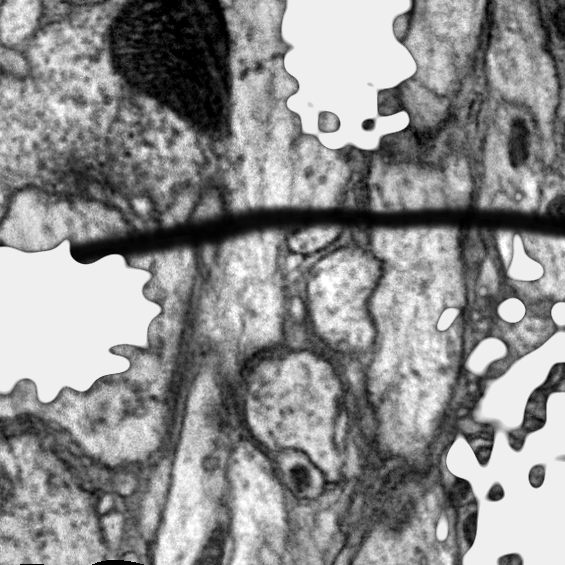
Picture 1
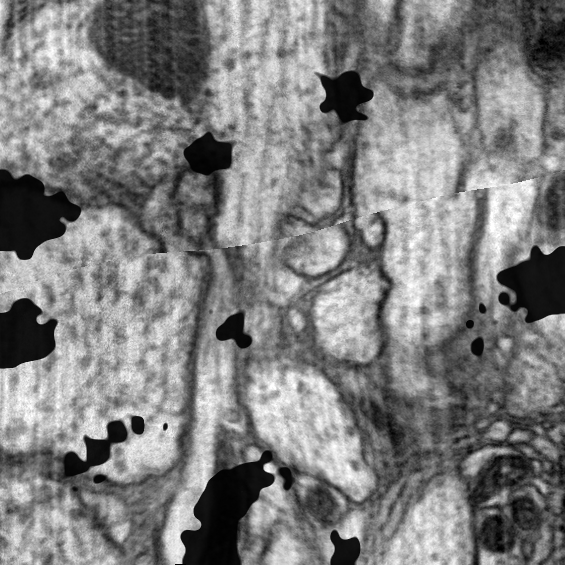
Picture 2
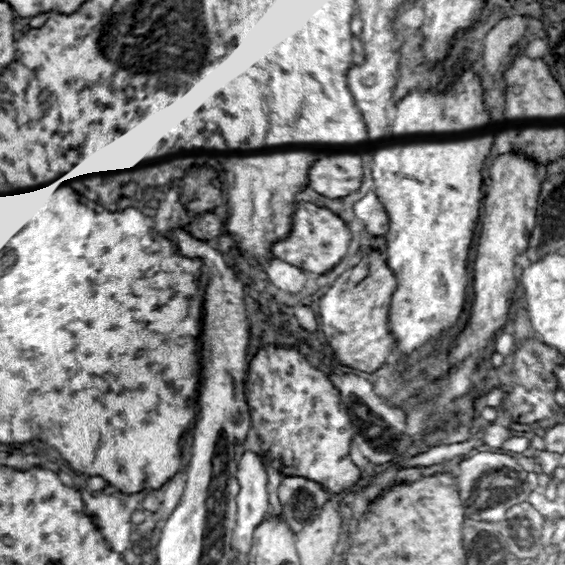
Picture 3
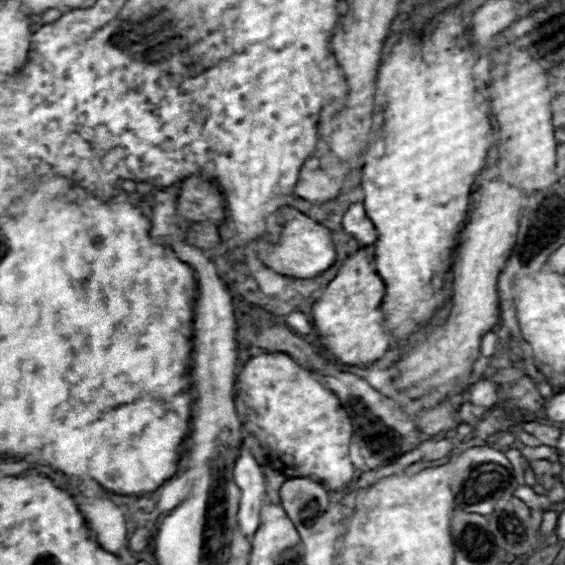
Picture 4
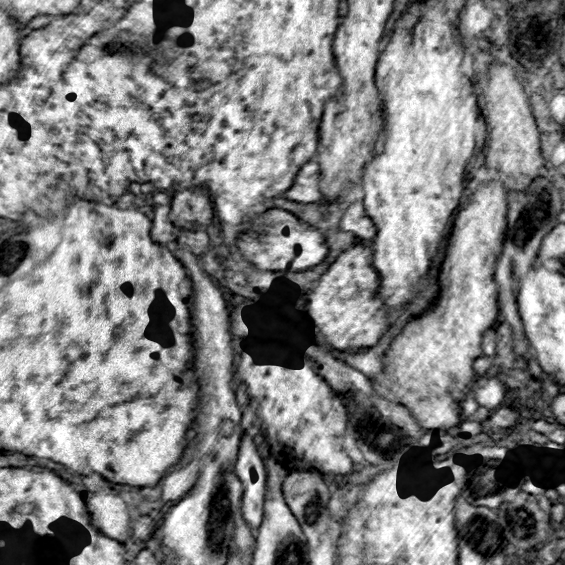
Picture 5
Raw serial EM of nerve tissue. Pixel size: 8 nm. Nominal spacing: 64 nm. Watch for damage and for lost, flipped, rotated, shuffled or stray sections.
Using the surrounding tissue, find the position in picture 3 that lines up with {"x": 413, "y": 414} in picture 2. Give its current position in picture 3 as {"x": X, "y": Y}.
{"x": 406, "y": 418}

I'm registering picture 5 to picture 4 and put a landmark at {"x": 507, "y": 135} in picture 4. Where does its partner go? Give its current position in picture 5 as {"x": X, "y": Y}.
{"x": 492, "y": 126}

